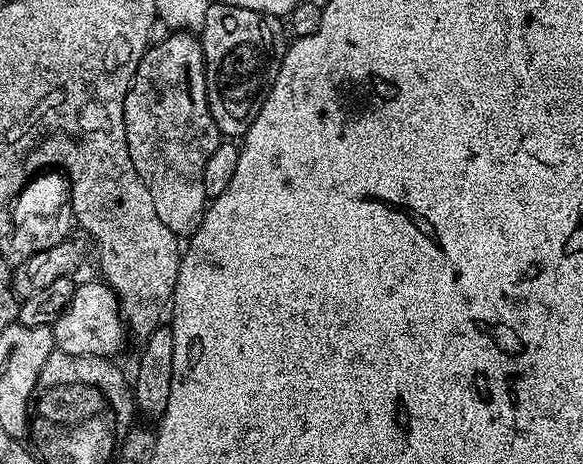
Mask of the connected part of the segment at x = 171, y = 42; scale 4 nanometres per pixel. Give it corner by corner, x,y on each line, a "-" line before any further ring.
171,32
167,40
156,46
148,45
139,62
137,72
133,76
130,88
127,89
123,105
125,120
125,140
129,148
129,156
133,160
133,168
137,168
137,176
149,188
149,196
153,199
153,208
157,208
157,216
169,232
173,232
180,240
190,239
203,219
209,205
205,192
205,164
209,156
219,147
221,135
211,115
207,103
207,77
203,67
203,44
194,33

